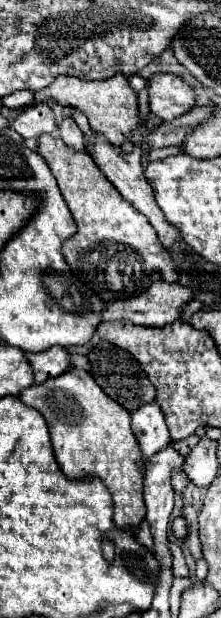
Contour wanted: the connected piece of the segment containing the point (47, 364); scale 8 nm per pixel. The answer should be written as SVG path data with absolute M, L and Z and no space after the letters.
M51 346L49 350L43 350L43 352L25 352L25 358L33 368L37 384L45 382L47 378L59 376L63 370L71 366L67 348L63 346Z

